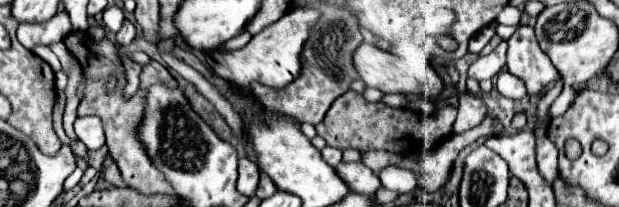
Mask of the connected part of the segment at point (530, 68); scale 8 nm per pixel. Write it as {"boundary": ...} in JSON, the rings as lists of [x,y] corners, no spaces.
{"boundary":[[[517,25],[517,31],[507,43],[507,69],[525,81],[529,95],[541,95],[551,81],[559,79],[557,69],[539,49],[531,25]]]}

